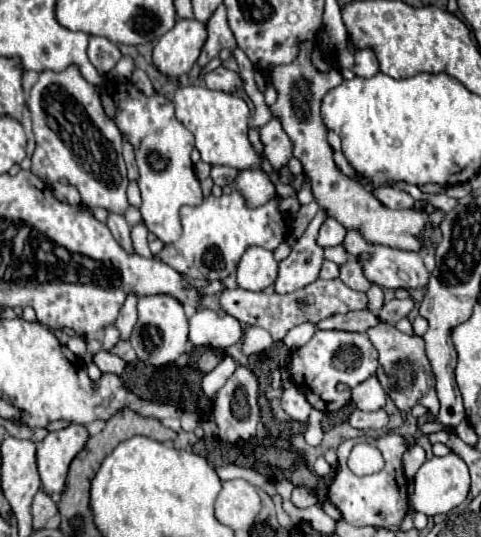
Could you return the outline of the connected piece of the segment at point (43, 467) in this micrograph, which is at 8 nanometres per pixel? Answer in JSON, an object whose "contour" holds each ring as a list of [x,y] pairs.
{"contour":[[[69,424],[57,432],[49,432],[37,446],[37,468],[47,494],[61,494],[71,460],[85,448],[89,432],[83,424]]]}

